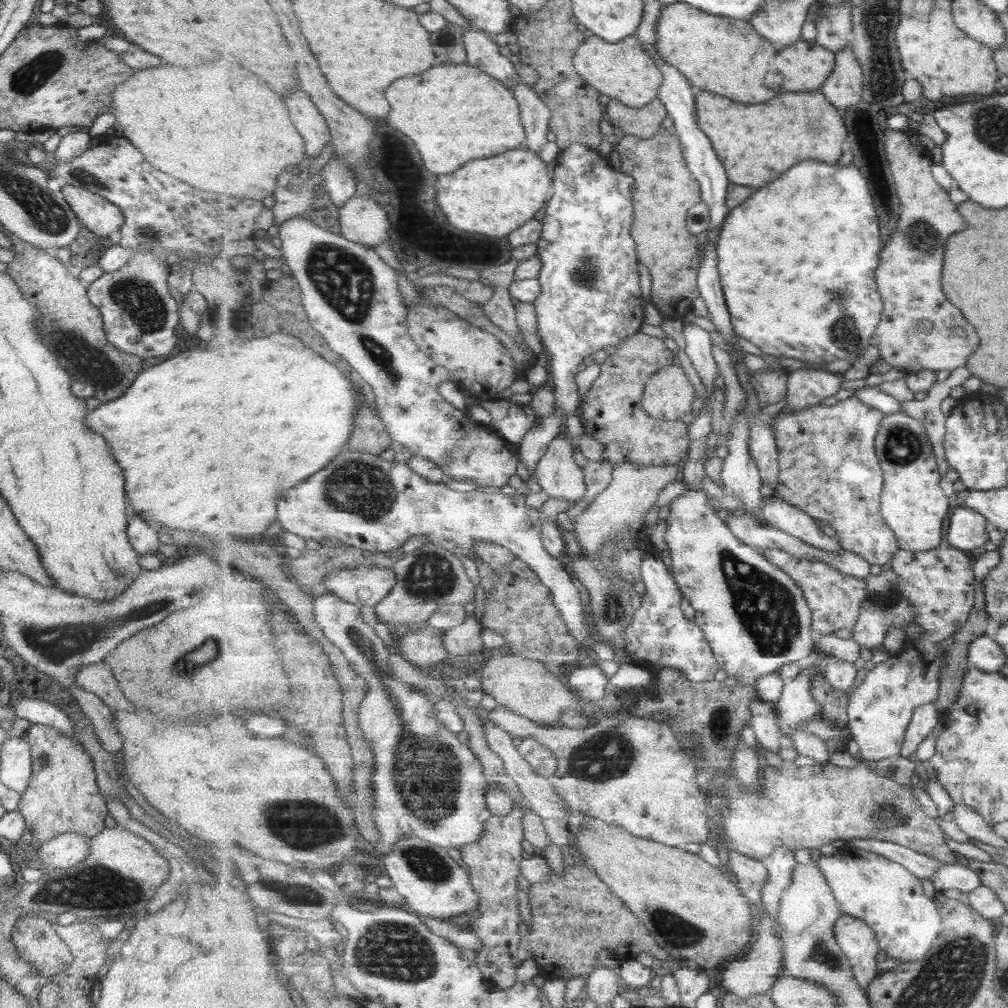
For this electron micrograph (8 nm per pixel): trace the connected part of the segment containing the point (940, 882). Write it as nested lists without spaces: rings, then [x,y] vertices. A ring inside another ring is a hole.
[[[955,863],[941,865],[937,869],[932,884],[936,886],[934,892],[946,892],[951,888],[958,888],[963,893],[971,893],[982,885],[982,880],[969,863]]]

